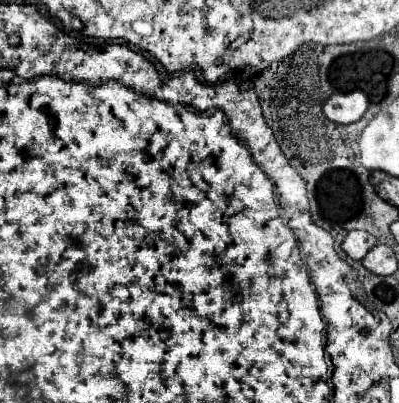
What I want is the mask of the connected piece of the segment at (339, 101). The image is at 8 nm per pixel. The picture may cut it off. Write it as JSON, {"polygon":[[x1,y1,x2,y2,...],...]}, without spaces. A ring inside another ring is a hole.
{"polygon":[[351,91,351,93,333,93,323,101,323,113,333,123,349,125,363,117,367,111,369,101,363,91]]}

